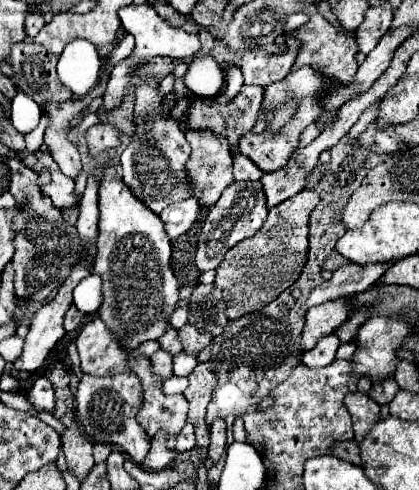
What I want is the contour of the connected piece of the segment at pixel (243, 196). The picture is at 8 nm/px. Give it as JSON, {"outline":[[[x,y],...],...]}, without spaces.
{"outline":[[[245,181],[245,183],[231,183],[221,199],[209,209],[209,215],[205,219],[205,225],[199,233],[199,245],[197,245],[197,255],[195,255],[195,265],[199,271],[209,271],[217,269],[219,263],[223,261],[225,253],[235,247],[239,241],[249,239],[255,235],[261,225],[265,223],[267,217],[267,201],[265,193],[261,189],[259,181]]]}

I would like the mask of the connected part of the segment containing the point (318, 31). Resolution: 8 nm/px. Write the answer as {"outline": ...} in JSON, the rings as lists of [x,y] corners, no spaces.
{"outline":[[[317,3],[313,5],[303,5],[305,13],[309,13],[309,23],[303,25],[299,29],[299,33],[295,35],[295,39],[301,41],[301,49],[297,55],[297,61],[293,65],[293,69],[297,69],[299,65],[311,65],[315,69],[319,69],[321,73],[327,73],[327,77],[331,77],[331,81],[343,81],[343,83],[351,83],[355,81],[355,53],[357,53],[357,43],[353,37],[349,37],[347,33],[337,31],[319,11],[317,11]]]}

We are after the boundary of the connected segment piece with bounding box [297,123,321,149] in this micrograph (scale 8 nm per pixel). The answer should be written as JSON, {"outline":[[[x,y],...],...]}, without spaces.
{"outline":[[[312,123],[311,125],[307,126],[305,131],[301,134],[301,138],[299,141],[299,147],[297,149],[301,149],[301,147],[307,146],[311,143],[315,138],[317,138],[321,133],[321,130],[316,123]]]}

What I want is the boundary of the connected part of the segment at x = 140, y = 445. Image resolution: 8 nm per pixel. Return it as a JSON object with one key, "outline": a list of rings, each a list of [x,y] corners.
{"outline":[[[119,373],[111,377],[93,377],[83,375],[83,381],[77,387],[77,419],[83,427],[83,433],[93,443],[107,443],[115,449],[125,451],[135,463],[141,463],[149,453],[149,441],[137,423],[135,415],[141,405],[141,383],[131,373]]]}

